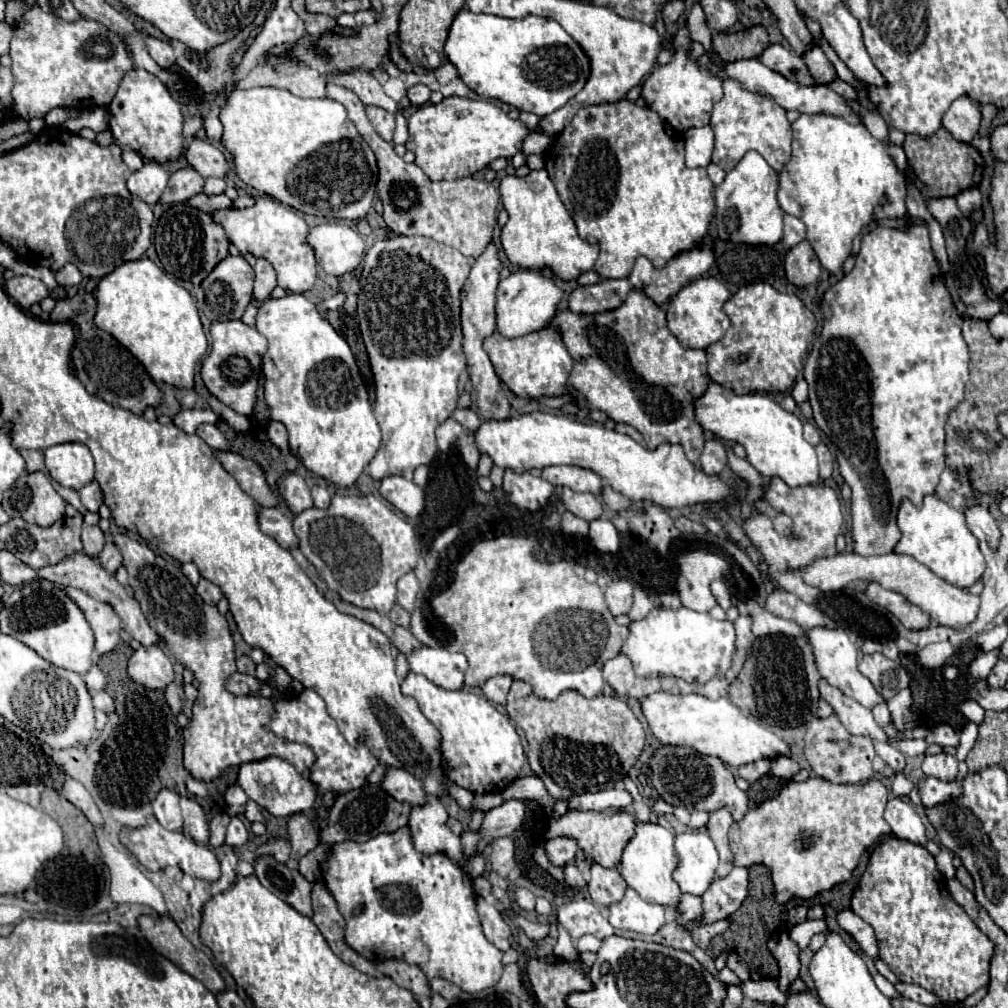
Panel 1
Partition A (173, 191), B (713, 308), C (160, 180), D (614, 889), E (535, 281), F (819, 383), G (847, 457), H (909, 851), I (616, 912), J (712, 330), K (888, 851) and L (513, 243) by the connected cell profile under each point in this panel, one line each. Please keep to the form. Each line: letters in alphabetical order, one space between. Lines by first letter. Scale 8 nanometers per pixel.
A
B J
C
D
E
F G
H K
I
L

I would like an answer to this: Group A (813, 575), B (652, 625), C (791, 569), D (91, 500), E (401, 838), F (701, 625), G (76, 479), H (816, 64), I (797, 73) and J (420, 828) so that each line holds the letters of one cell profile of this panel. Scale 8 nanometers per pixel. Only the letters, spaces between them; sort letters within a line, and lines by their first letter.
A
B F
C
D
E
G
H
I
J

